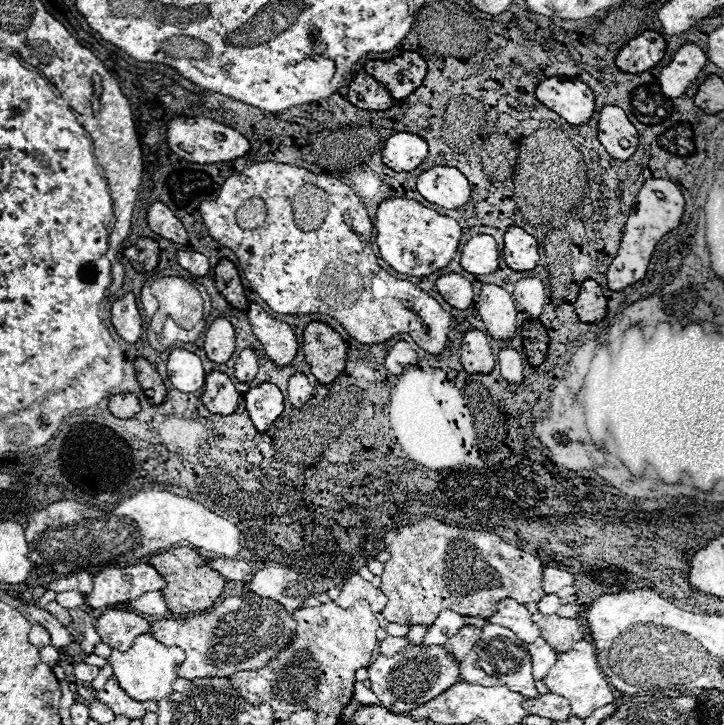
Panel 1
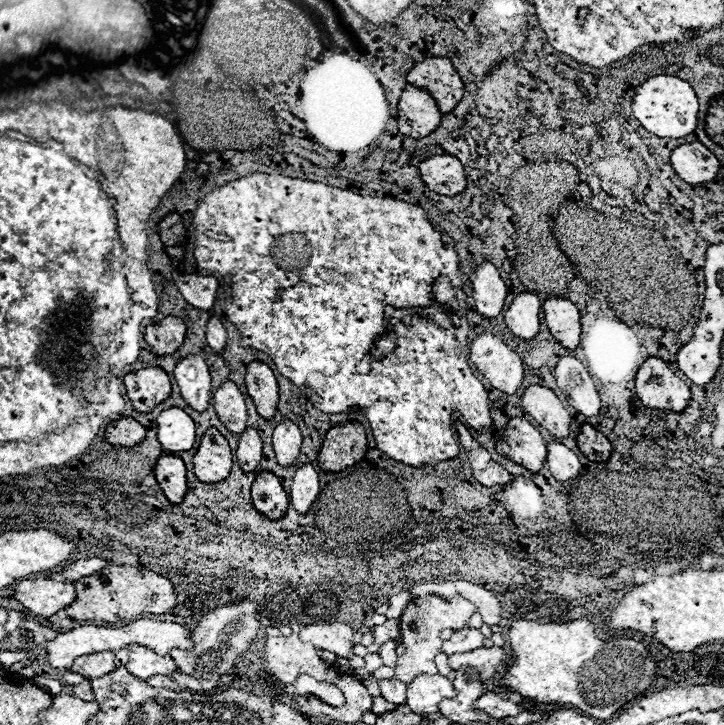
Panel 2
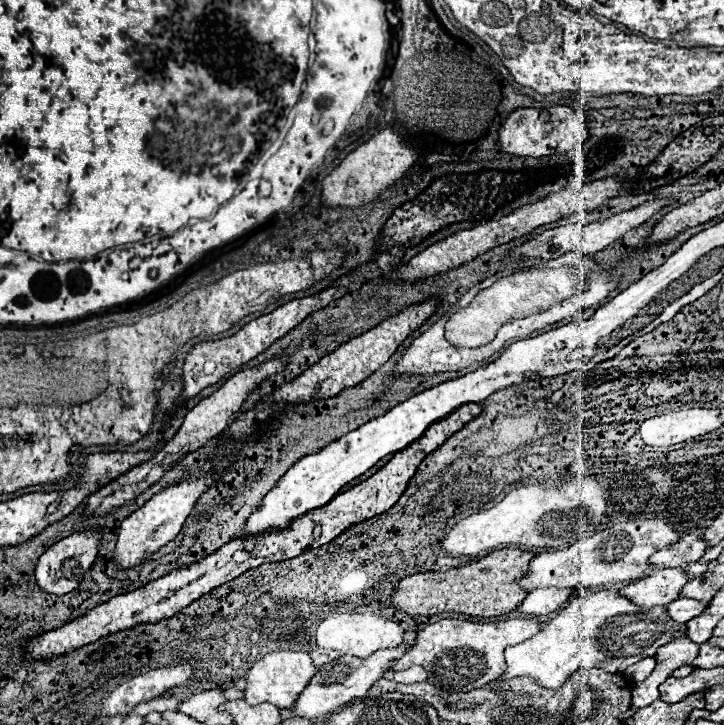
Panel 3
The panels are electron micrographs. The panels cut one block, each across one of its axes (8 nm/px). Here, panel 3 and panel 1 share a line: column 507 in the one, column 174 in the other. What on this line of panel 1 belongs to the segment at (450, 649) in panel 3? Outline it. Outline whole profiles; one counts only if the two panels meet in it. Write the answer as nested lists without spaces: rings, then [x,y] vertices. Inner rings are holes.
[[[242,586],[240,596],[226,596],[202,614],[184,620],[158,620],[150,632],[164,646],[176,646],[186,652],[186,660],[176,666],[180,678],[228,678],[236,670],[258,670],[290,642],[296,622],[270,598],[260,598]]]

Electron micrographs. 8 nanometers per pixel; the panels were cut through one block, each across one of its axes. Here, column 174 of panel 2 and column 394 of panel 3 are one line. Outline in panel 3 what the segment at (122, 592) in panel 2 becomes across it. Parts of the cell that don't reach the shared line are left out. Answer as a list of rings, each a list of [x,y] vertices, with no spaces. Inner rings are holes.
[[[504,548],[462,568],[412,574],[398,584],[396,594],[392,596],[392,606],[414,616],[436,616],[440,612],[458,612],[470,616],[508,614],[516,610],[516,606],[520,606],[520,602],[524,602],[528,594],[528,590],[524,590],[518,580],[528,572],[528,562],[534,556],[536,554],[528,550]]]

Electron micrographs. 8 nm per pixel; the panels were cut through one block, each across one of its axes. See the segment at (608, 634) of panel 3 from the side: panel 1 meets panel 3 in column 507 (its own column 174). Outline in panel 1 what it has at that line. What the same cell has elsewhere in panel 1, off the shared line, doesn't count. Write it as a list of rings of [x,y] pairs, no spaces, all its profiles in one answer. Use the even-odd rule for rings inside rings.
[[[140,634],[130,646],[130,650],[126,652],[112,650],[112,656],[108,658],[108,662],[114,668],[116,682],[132,700],[160,702],[162,698],[172,696],[174,692],[172,682],[176,680],[176,664],[182,662],[182,658],[184,658],[184,652],[180,648],[168,648],[160,644],[156,638],[152,638],[152,634]]]

